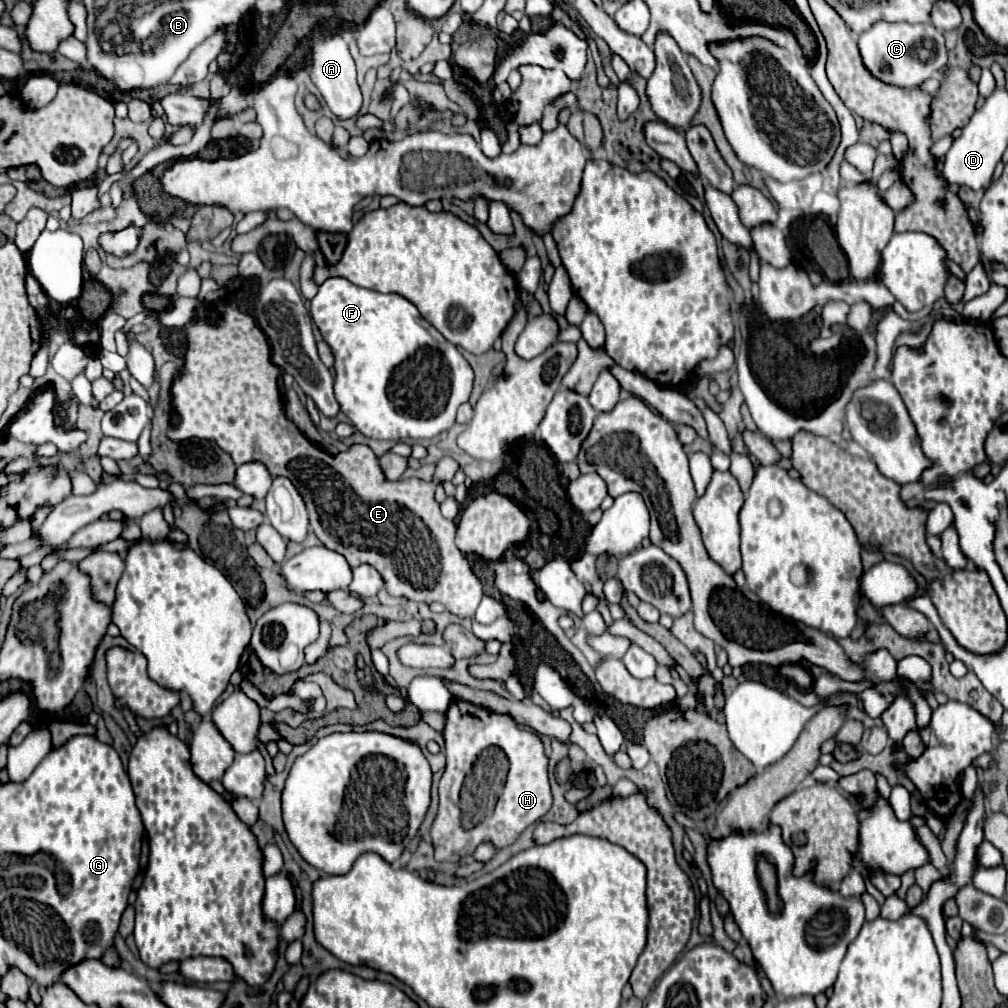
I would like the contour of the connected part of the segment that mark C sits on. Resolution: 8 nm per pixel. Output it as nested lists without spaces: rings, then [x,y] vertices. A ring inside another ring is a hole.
[[[873,23],[873,27],[865,33],[859,35],[859,51],[863,57],[865,67],[881,81],[891,83],[891,85],[899,85],[899,87],[917,87],[921,85],[927,77],[931,77],[935,71],[943,69],[947,63],[947,47],[945,47],[945,39],[943,33],[937,31],[931,23]]]

